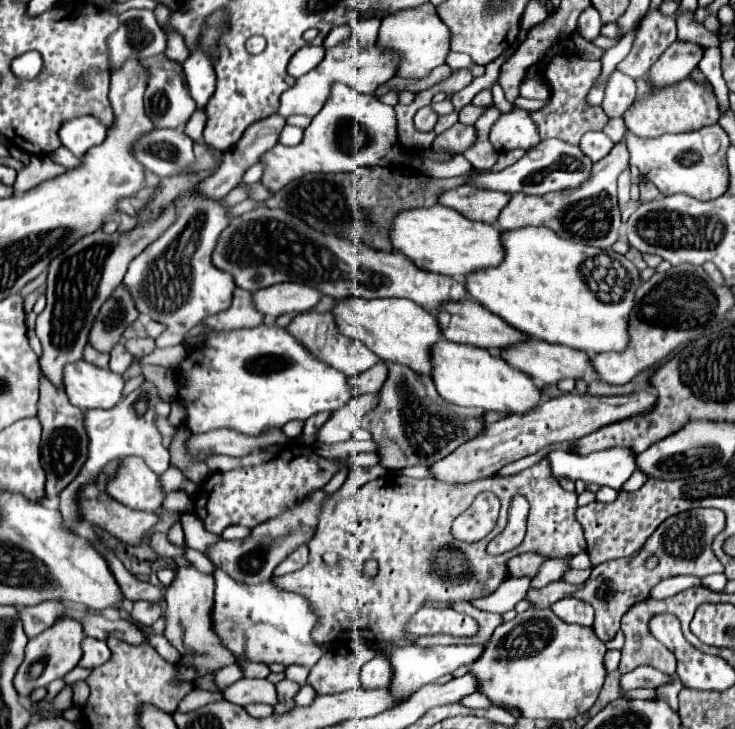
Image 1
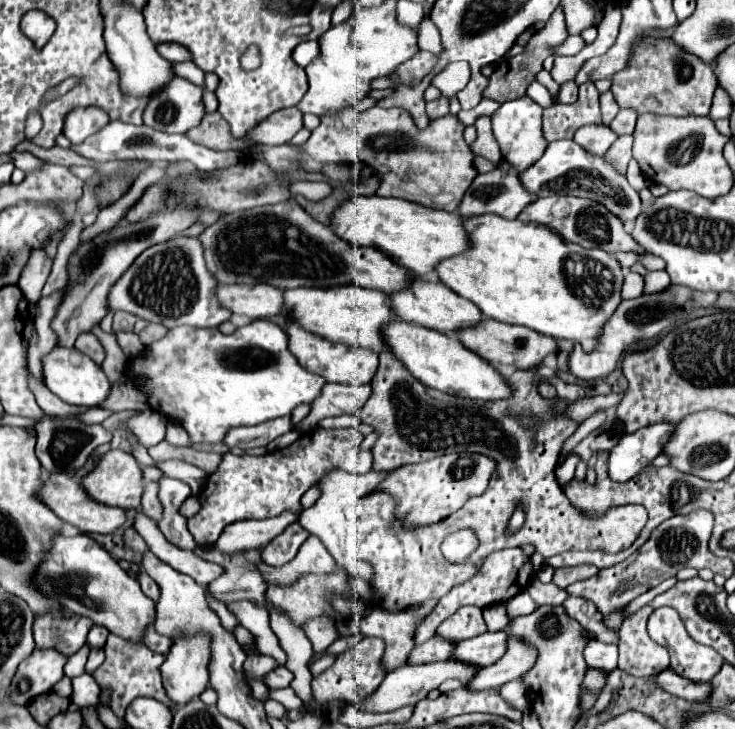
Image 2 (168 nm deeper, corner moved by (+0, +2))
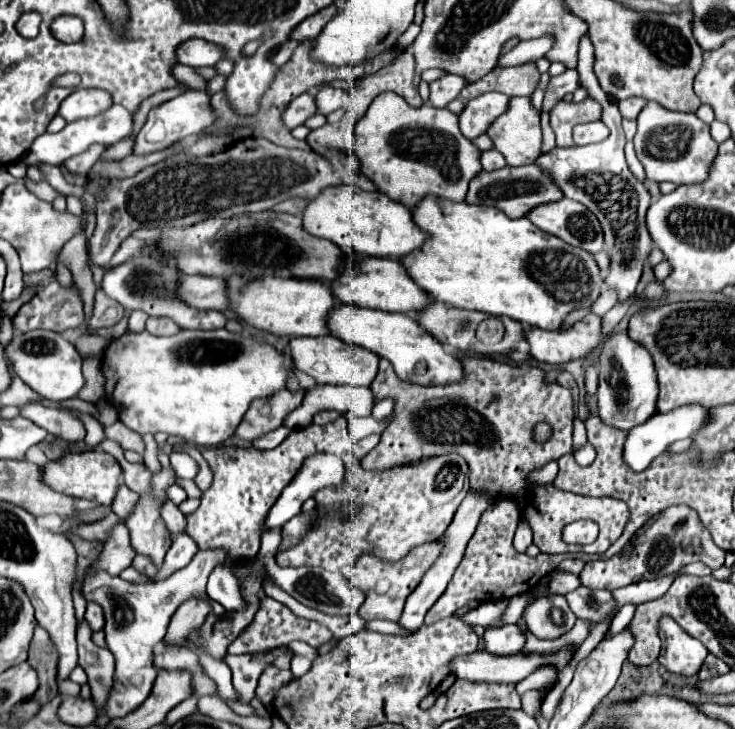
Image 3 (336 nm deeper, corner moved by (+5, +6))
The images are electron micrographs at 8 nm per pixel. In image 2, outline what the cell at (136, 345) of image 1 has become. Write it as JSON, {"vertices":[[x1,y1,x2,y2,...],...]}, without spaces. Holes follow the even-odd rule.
{"vertices":[[148,325,144,331,140,331,138,333,138,337,140,337,140,343,144,345,144,347,148,347,150,343,154,343,154,341,158,341,158,339,162,339,164,335,166,335,166,327,162,327,162,325]]}

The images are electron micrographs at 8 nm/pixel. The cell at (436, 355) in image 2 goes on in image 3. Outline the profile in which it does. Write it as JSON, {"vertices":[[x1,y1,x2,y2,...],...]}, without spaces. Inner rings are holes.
{"vertices":[[341,303,341,307,337,307,333,315,329,315,329,327,333,327,331,331,333,337,339,337,351,345,363,347,367,351,377,353,379,357,389,359,395,373,409,383,443,385,443,383,459,381,463,377,461,363,451,353,447,353,437,339,427,335,425,329,417,327,411,315,373,311,373,309]]}

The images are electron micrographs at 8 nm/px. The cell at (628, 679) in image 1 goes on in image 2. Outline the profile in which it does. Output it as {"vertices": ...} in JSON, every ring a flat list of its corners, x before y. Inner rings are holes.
{"vertices":[[666,669,658,675,652,675,652,679,658,681,658,687,662,687,664,691,668,691,676,697,682,697,686,701,702,701,710,695,710,683,694,683,690,679,680,677,672,669]]}

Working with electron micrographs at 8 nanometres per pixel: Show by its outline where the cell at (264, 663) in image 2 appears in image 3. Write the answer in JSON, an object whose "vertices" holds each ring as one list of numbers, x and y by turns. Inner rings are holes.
{"vertices":[[277,649,273,653,267,653,265,657,249,657,249,655,227,655,225,663,229,665,231,673,233,673,233,687,237,691,237,695,241,695,239,701,249,703,255,697,255,687,257,687,257,679,263,673,263,669,267,665,271,665,275,661,275,657,285,655,285,649]]}

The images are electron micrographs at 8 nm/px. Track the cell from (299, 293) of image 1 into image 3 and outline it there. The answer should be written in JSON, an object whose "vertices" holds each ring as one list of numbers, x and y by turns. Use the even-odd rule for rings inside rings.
{"vertices":[[181,275,181,283,177,283,177,295,183,303,195,309,225,311,229,307,225,281,215,277]]}

